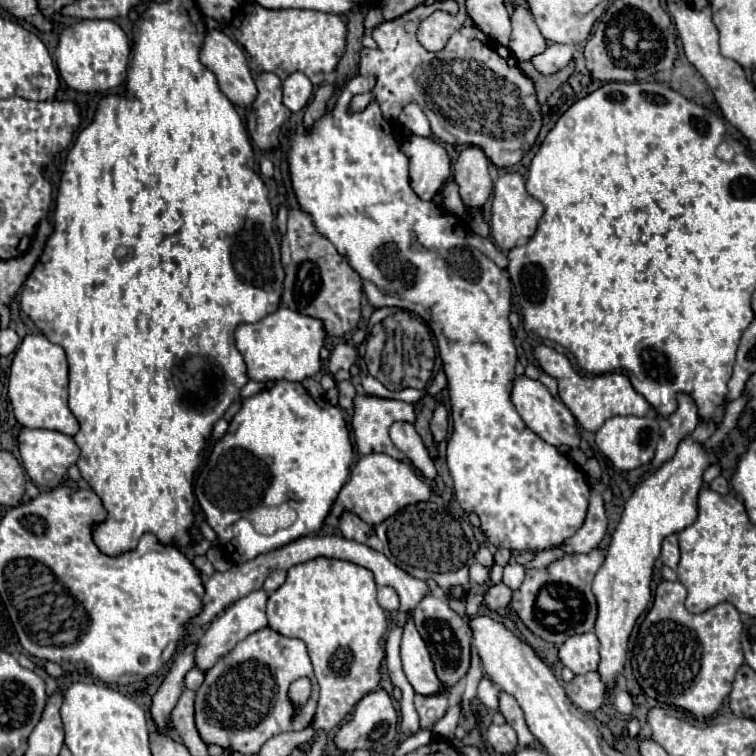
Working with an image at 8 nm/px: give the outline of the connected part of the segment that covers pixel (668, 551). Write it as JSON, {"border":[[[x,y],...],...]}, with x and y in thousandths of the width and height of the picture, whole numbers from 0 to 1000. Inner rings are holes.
{"border":[[[886,708],[886,710],[878,713],[873,739],[876,739],[876,745],[884,747],[886,753],[894,753],[897,742],[899,742],[899,726],[897,726],[897,710],[894,710],[894,708]]]}

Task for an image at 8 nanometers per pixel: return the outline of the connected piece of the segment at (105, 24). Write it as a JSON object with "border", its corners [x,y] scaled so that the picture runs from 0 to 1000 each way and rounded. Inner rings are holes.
{"border":[[[114,25],[87,33],[79,41],[70,74],[75,93],[93,118],[108,123],[135,123],[143,118],[156,118],[167,107],[172,57],[156,30],[146,25]]]}

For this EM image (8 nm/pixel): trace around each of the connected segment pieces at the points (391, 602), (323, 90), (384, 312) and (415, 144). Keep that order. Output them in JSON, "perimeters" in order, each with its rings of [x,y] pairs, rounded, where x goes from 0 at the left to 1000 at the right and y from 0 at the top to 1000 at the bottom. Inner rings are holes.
{"perimeters":[[[[503,776],[500,779],[500,798],[503,798],[503,803],[508,808],[516,808],[516,811],[526,808],[526,803],[529,803],[526,787],[524,787],[524,782],[519,776]]],[[[426,112],[426,115],[415,123],[413,134],[410,134],[410,136],[405,139],[405,144],[402,144],[399,165],[402,165],[405,171],[413,168],[415,160],[423,157],[423,155],[431,149],[431,134],[439,128],[439,123],[442,123],[442,112]]],[[[505,406],[505,409],[497,409],[497,411],[492,414],[492,419],[487,423],[485,438],[488,439],[492,435],[492,430],[505,426],[519,411],[524,411],[524,406]]],[[[542,179],[532,187],[534,205],[542,213],[542,247],[556,263],[571,263],[579,247],[595,231],[595,208],[585,189],[569,181]]]]}

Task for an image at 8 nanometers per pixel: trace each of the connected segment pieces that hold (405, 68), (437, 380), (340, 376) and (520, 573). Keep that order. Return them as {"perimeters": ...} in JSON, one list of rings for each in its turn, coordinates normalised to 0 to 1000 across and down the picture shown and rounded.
{"perimeters":[[[[579,4],[574,7],[553,7],[545,15],[534,17],[526,25],[508,28],[492,41],[492,49],[500,57],[500,65],[479,65],[479,78],[476,78],[476,99],[481,102],[497,102],[495,112],[495,126],[497,134],[505,144],[508,157],[524,160],[532,142],[540,139],[540,134],[548,134],[556,139],[561,152],[569,160],[571,179],[582,184],[595,184],[598,192],[614,192],[624,189],[627,194],[635,194],[643,208],[656,216],[656,221],[675,221],[683,218],[690,205],[704,194],[714,165],[714,142],[709,134],[709,120],[704,107],[685,91],[683,75],[640,46],[632,36],[627,33],[611,33],[606,44],[601,44],[601,52],[593,54],[593,62],[577,70],[563,67],[556,54],[550,52],[550,38],[556,28],[561,28],[561,20],[569,20],[574,12],[582,12]]],[[[582,488],[582,491],[574,496],[574,501],[571,501],[569,512],[566,512],[566,520],[569,520],[569,522],[579,522],[587,512],[590,512],[590,496],[587,496],[587,491]]],[[[447,454],[439,462],[434,491],[442,499],[442,504],[458,504],[463,501],[463,485],[471,478],[471,459],[463,454]]],[[[672,745],[665,753],[664,770],[683,782],[688,776],[688,771],[693,769],[693,750],[685,745]]]]}

